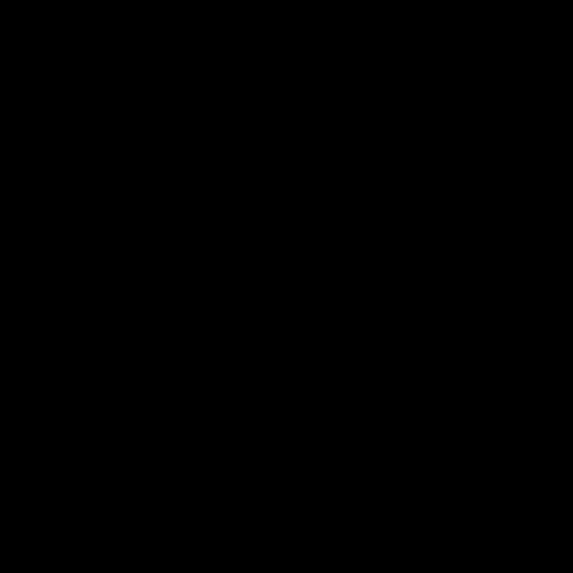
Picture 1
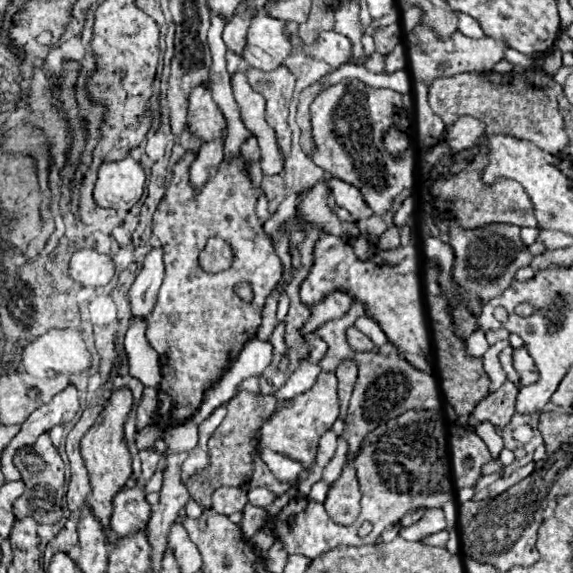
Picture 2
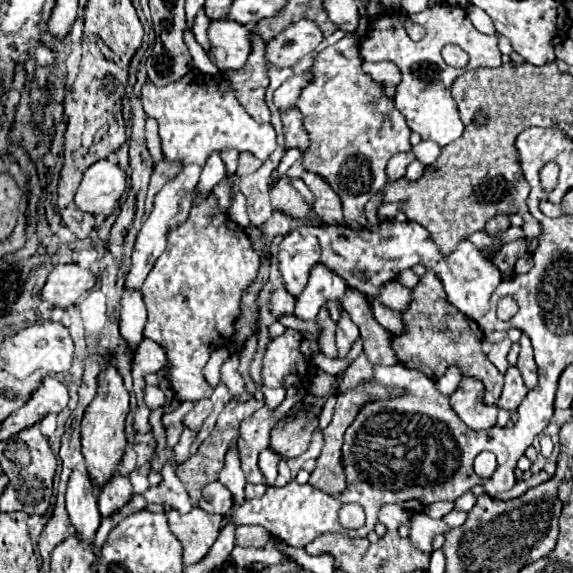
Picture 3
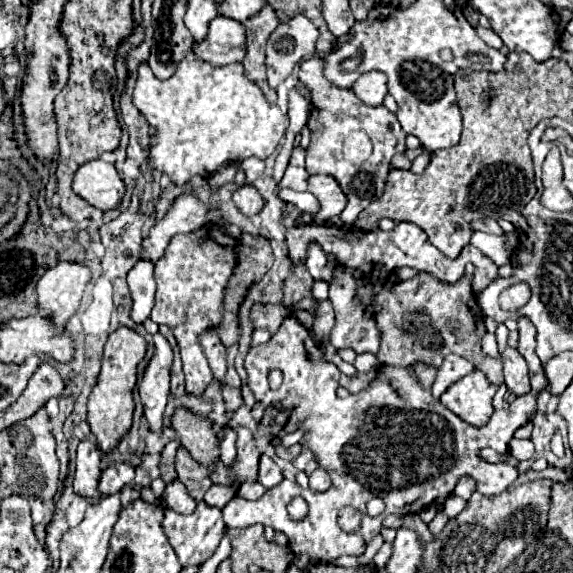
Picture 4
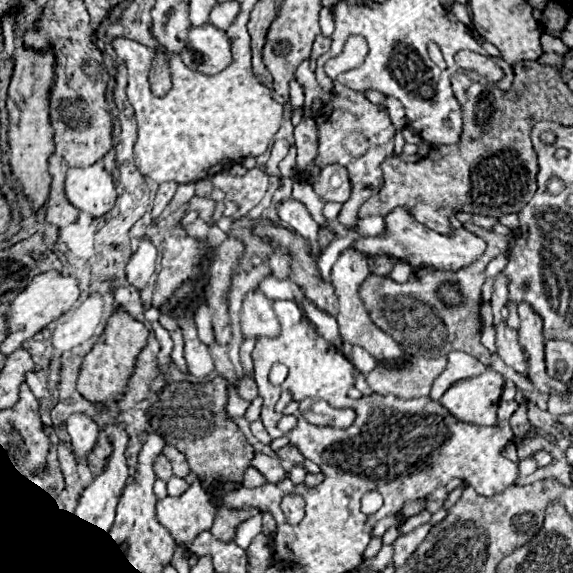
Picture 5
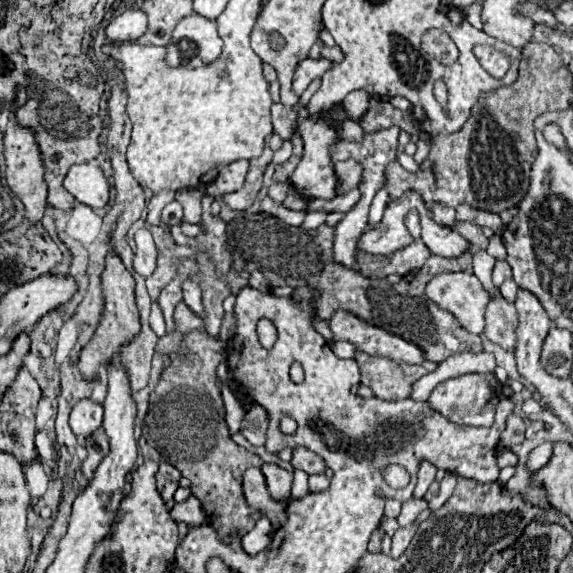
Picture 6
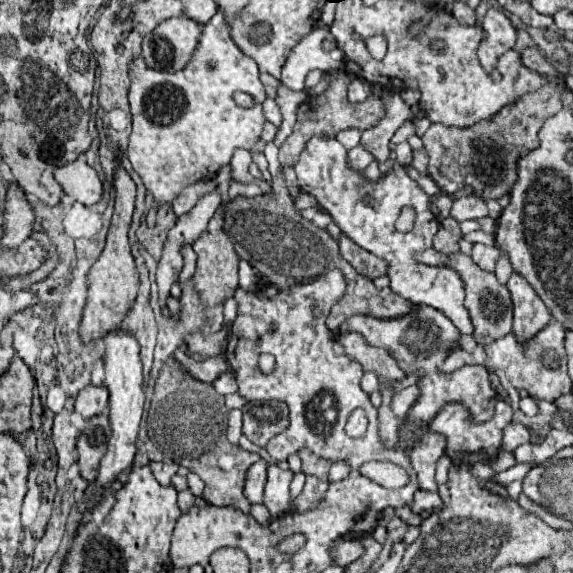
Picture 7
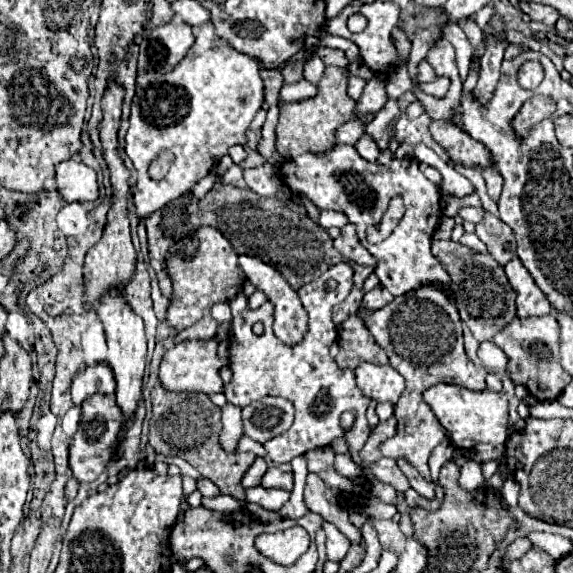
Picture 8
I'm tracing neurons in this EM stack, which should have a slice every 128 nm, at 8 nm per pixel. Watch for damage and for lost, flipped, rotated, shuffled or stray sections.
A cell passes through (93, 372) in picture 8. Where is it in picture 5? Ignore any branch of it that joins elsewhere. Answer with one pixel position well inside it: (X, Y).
(83, 430)

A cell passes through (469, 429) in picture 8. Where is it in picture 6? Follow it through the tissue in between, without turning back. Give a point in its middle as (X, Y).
(328, 534)

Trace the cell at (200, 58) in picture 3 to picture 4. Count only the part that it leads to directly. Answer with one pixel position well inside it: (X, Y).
(201, 10)

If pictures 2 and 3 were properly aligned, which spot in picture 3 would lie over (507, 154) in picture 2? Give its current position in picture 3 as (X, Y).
(516, 148)

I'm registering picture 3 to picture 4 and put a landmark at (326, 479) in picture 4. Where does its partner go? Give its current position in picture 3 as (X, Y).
(324, 472)

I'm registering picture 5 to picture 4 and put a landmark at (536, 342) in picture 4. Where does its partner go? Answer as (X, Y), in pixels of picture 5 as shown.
(539, 339)

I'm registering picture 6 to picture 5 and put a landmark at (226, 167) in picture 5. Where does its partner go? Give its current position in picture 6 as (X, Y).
(223, 173)

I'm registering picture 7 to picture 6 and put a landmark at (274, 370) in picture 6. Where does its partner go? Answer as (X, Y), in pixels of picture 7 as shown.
(278, 371)

